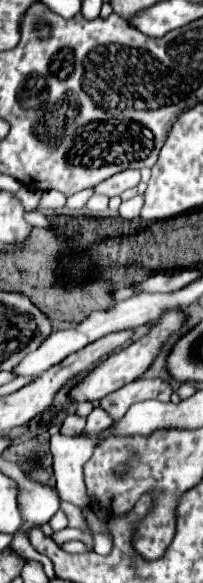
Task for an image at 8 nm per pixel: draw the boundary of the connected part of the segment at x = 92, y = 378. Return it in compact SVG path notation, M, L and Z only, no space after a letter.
M174 310L174 312L164 312L162 318L154 324L154 328L140 340L136 340L134 344L130 344L128 348L120 350L120 352L114 352L110 354L104 362L100 362L96 368L92 368L72 390L70 390L70 398L74 402L98 402L102 400L104 396L112 394L114 390L122 388L124 384L132 382L132 380L138 380L146 368L152 364L152 360L156 358L158 350L164 346L164 342L170 338L170 334L178 332L184 324L184 316L180 314L180 310Z

